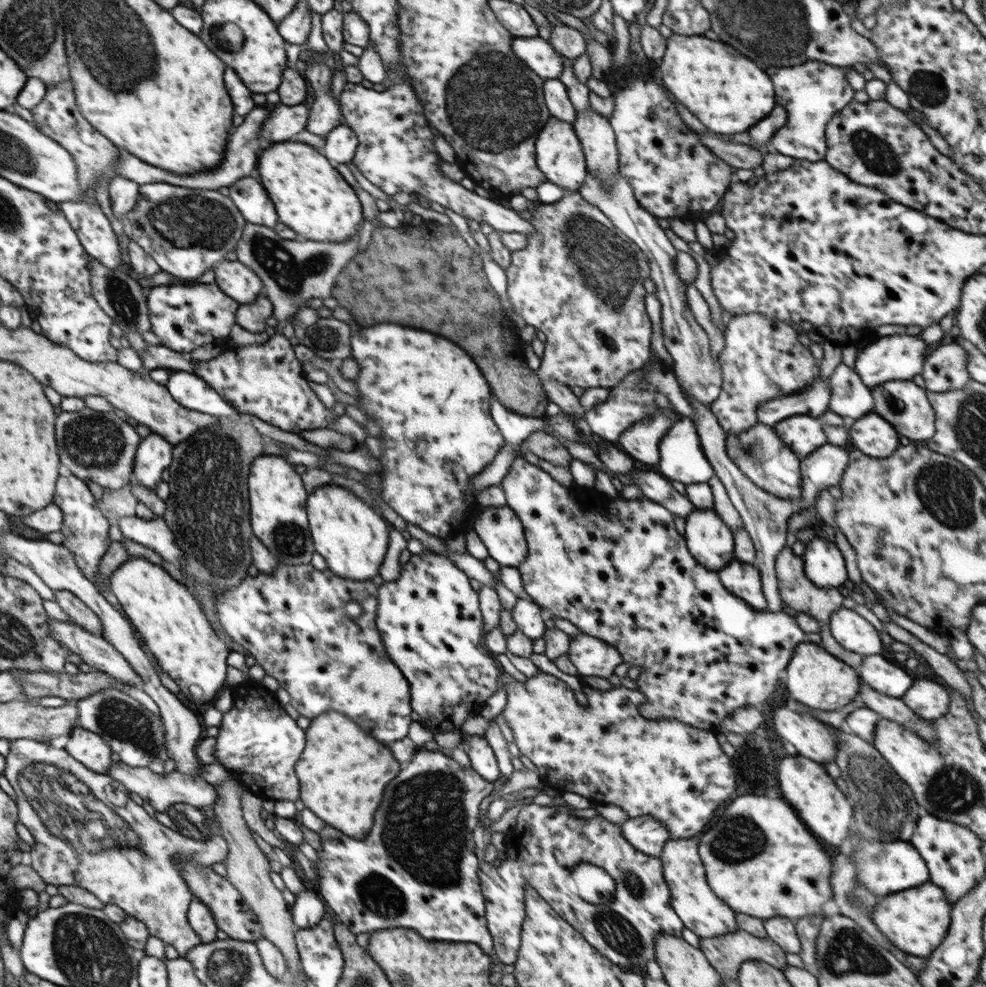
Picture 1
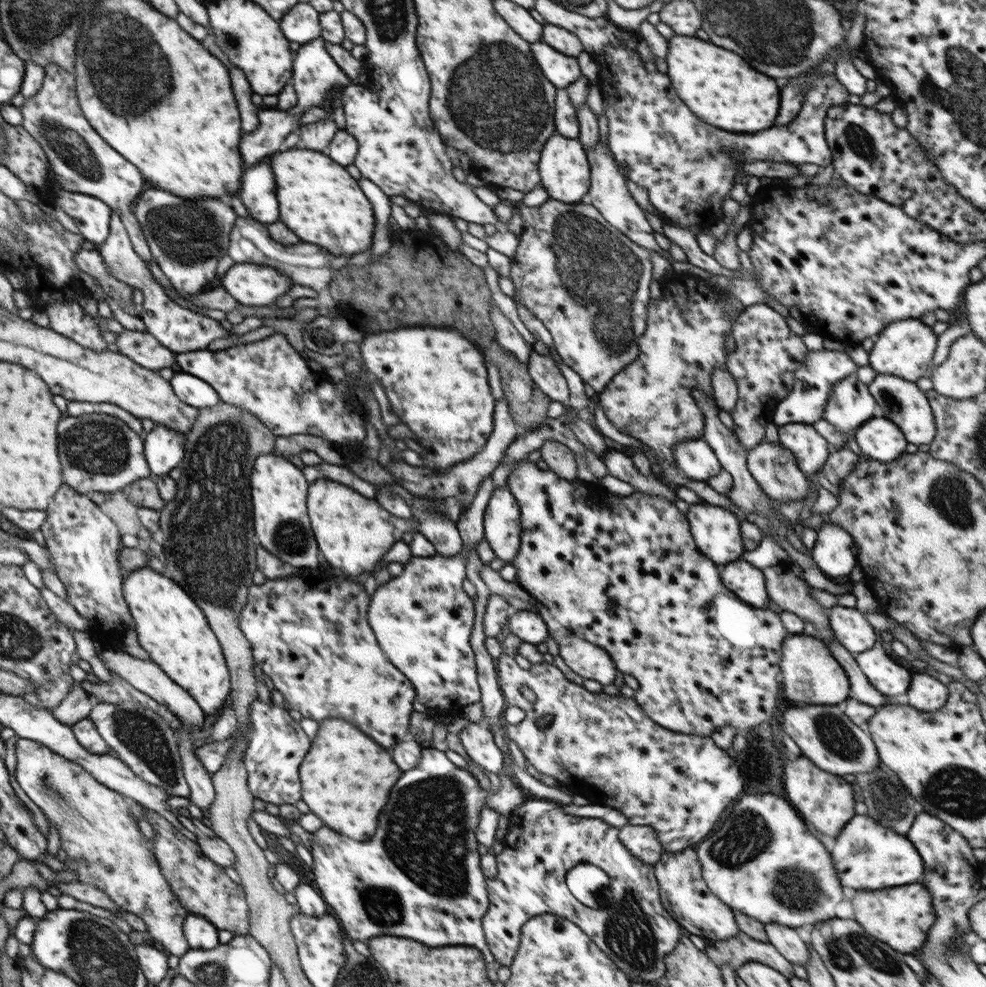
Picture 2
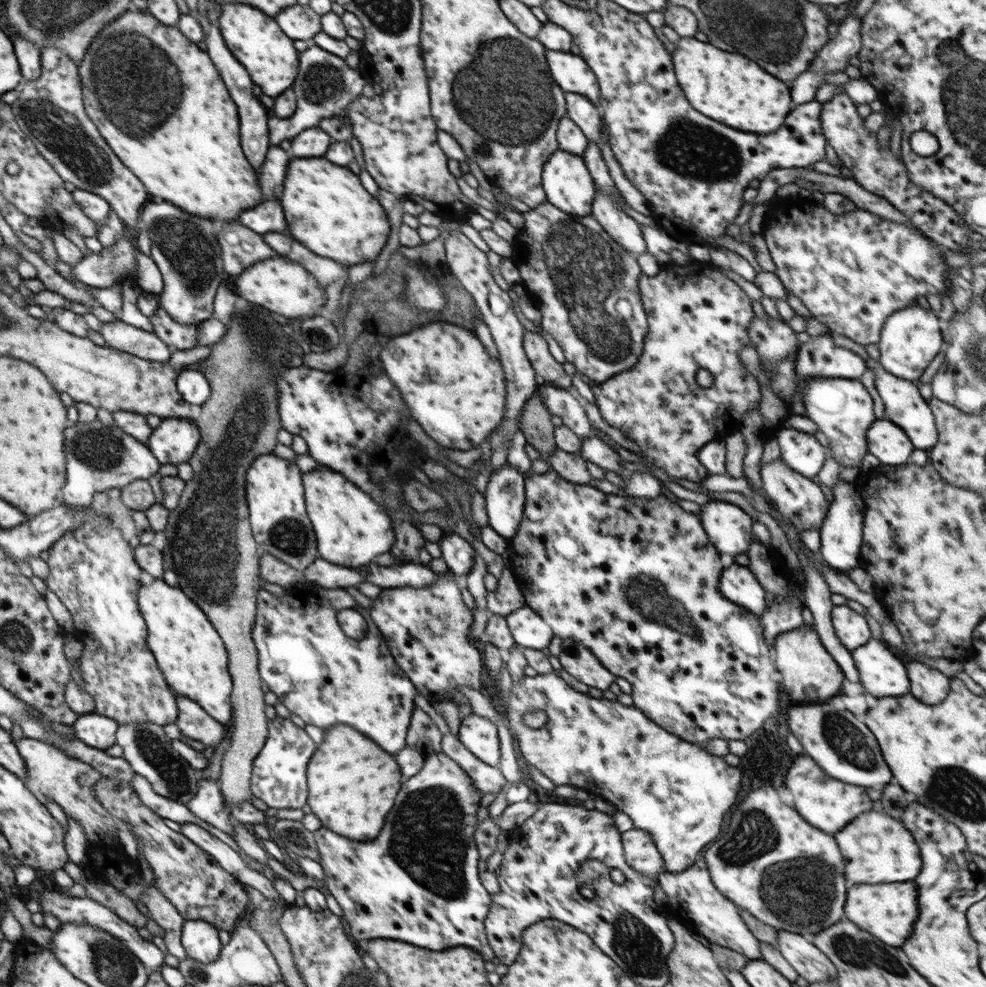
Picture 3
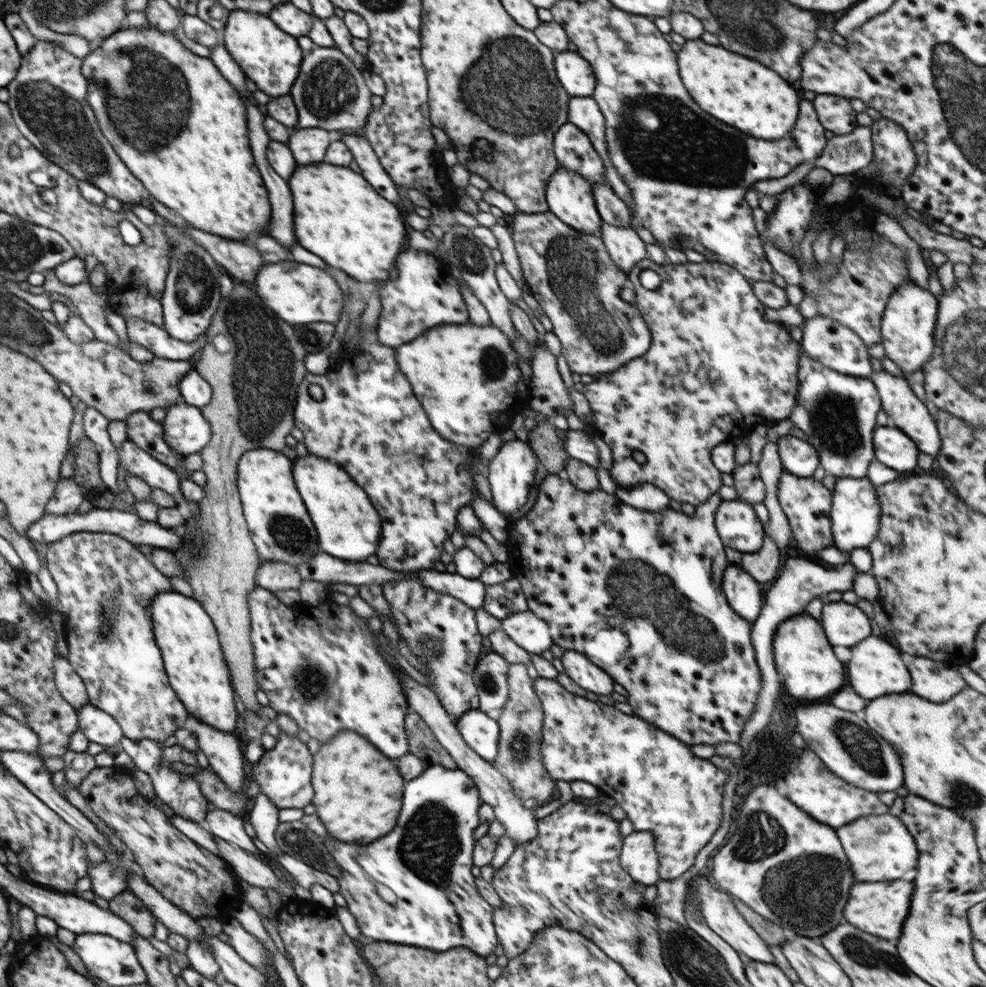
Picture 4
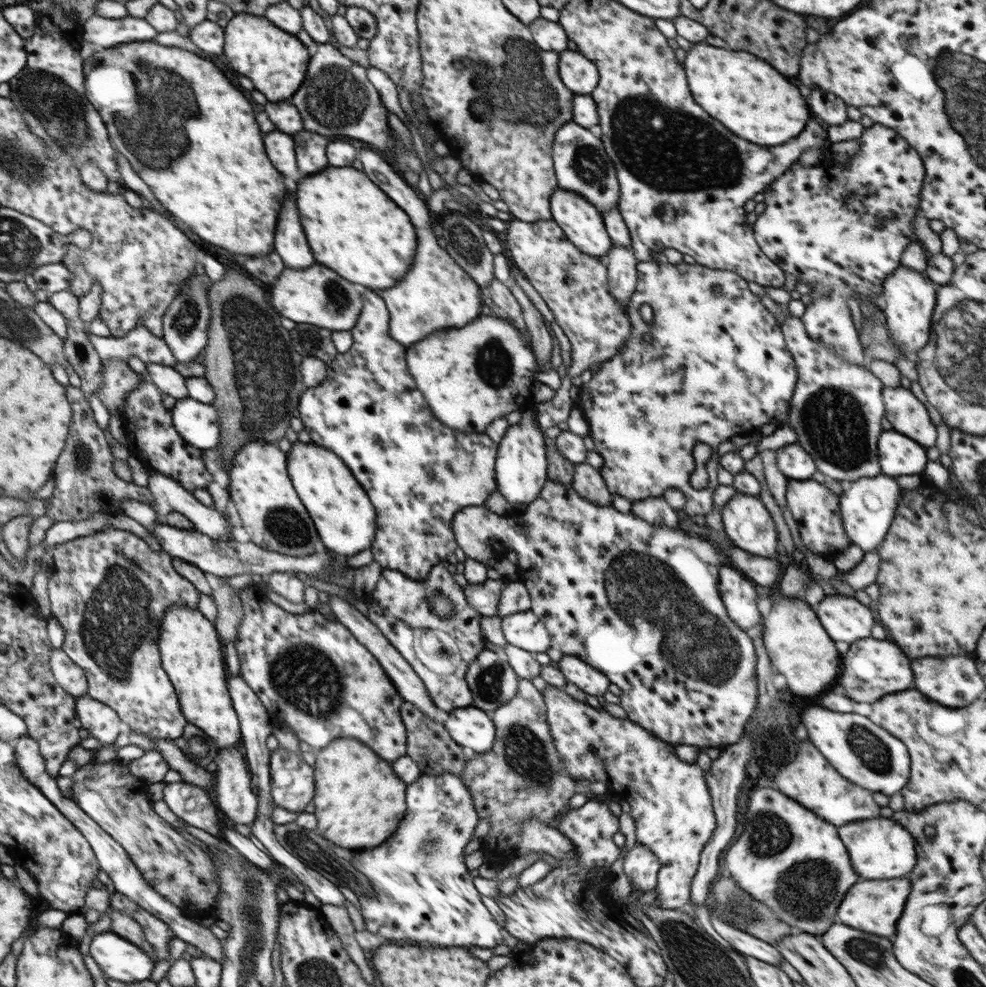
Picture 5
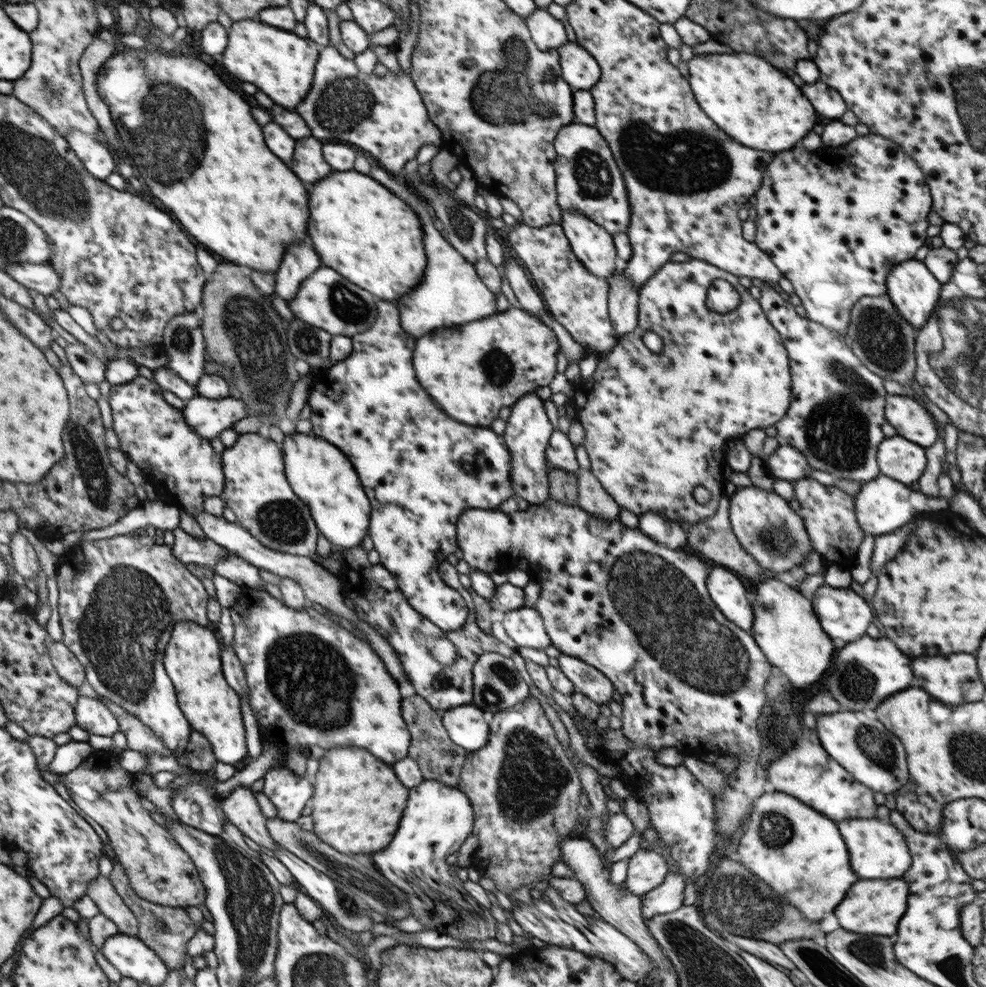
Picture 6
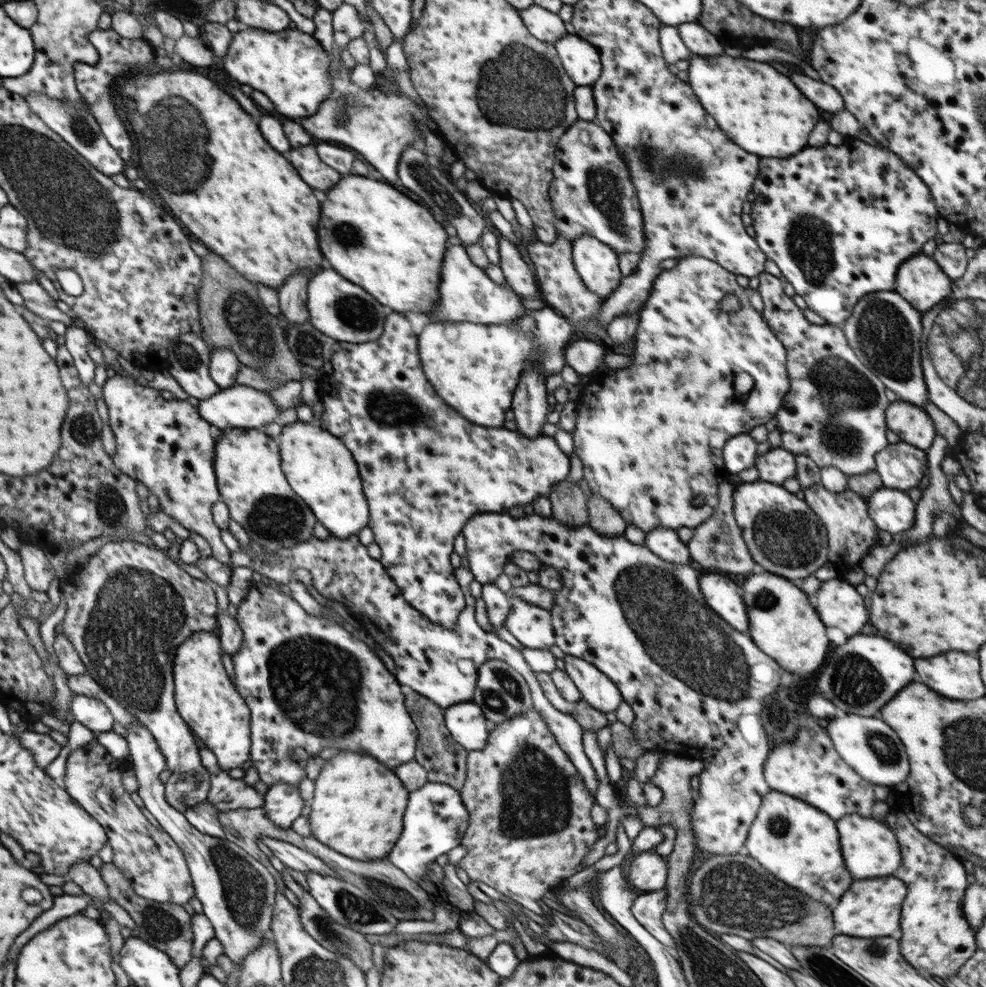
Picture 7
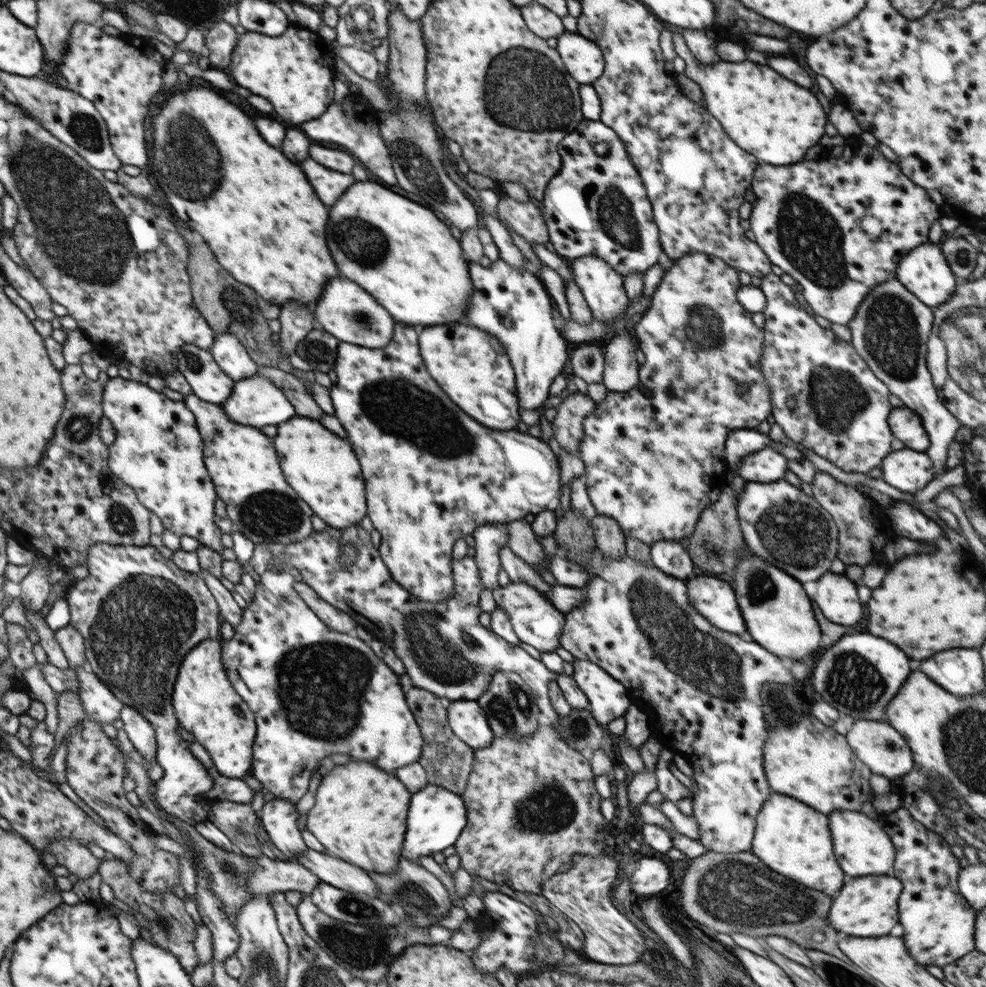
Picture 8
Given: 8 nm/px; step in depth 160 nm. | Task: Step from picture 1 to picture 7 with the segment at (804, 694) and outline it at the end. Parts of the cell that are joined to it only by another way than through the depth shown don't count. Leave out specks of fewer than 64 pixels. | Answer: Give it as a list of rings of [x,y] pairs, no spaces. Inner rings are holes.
[[[762,569],[743,578],[746,578],[744,584],[739,585],[744,590],[742,598],[754,644],[792,674],[808,676],[822,668],[830,650],[830,640],[813,601],[802,591],[800,584]]]

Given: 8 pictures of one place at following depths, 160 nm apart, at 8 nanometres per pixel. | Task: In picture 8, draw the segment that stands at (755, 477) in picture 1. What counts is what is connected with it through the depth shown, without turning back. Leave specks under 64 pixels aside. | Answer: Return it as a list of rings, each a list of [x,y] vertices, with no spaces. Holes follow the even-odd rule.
[[[818,471],[814,475],[813,497],[833,516],[839,530],[839,547],[837,557],[845,564],[862,568],[872,562],[872,558],[882,551],[888,542],[894,541],[896,532],[893,524],[882,506],[870,502],[858,490],[838,481],[829,473]]]

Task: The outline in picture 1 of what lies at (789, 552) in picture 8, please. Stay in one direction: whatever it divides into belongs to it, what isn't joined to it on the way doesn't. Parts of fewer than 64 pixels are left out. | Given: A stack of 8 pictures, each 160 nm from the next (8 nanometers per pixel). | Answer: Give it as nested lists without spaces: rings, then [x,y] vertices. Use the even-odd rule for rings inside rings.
[[[692,509],[685,516],[685,533],[688,550],[692,556],[702,564],[704,568],[711,571],[724,569],[735,558],[735,542],[731,528],[712,509]]]

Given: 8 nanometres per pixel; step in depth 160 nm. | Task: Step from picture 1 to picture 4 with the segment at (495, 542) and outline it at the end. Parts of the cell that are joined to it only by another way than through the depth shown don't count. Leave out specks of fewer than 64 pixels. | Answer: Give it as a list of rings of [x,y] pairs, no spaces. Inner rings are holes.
[[[520,439],[505,442],[498,453],[488,464],[488,482],[492,490],[492,504],[505,516],[522,508],[528,502],[530,488],[534,484],[537,468],[540,467],[539,458],[532,450],[530,443]]]

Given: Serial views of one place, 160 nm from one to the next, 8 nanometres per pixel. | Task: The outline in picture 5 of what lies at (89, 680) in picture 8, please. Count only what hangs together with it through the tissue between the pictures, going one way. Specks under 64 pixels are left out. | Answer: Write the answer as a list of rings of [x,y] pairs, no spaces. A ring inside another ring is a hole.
[[[88,694],[79,696],[75,707],[81,727],[106,745],[112,745],[124,729],[119,714],[113,708]]]

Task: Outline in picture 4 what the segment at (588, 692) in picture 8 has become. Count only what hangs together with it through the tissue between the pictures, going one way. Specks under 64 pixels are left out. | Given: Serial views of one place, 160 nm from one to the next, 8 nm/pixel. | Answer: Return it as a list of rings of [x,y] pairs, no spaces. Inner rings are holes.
[[[566,650],[561,656],[560,662],[564,666],[564,672],[578,686],[594,692],[594,694],[602,694],[602,696],[613,692],[613,678],[599,666],[592,664],[587,656],[574,650]]]

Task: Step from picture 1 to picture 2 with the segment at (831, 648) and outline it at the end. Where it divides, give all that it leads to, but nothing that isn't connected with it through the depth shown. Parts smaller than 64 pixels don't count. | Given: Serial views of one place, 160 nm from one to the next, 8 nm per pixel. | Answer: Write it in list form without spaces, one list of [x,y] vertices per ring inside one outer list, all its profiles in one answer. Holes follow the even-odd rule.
[[[778,564],[763,569],[761,572],[765,576],[769,598],[774,600],[782,610],[794,612],[796,616],[817,626],[821,634],[820,640],[828,646],[833,639],[828,610],[810,595],[810,589],[792,571],[792,567]]]

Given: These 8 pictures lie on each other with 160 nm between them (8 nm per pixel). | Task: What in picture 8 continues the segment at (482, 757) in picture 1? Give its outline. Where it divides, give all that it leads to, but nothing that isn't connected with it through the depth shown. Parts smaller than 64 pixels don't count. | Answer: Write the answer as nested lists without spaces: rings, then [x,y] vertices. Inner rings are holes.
[[[460,699],[447,704],[447,717],[453,733],[470,748],[483,749],[492,744],[494,733],[482,707],[476,701]]]

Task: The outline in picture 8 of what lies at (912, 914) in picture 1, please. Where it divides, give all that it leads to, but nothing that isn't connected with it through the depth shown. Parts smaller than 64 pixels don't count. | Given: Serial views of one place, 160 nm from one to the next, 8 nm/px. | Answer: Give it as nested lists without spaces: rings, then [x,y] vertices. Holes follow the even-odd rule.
[[[886,875],[852,878],[844,884],[838,898],[834,900],[828,920],[838,932],[848,932],[848,936],[884,936],[898,924],[898,896],[902,892],[902,881]]]

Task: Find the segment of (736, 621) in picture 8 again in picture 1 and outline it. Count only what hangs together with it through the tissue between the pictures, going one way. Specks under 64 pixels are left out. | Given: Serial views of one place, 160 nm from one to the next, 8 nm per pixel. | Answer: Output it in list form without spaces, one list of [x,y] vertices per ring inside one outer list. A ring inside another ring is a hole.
[[[732,560],[724,569],[717,572],[720,582],[732,594],[740,597],[757,611],[767,608],[762,586],[762,577],[754,565]]]

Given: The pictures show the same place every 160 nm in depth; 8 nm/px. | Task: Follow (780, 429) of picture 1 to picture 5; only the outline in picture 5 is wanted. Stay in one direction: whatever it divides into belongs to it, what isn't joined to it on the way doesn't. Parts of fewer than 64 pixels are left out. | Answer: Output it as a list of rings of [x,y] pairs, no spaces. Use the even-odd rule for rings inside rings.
[[[797,442],[775,450],[777,469],[792,480],[812,479],[817,471],[812,457]]]

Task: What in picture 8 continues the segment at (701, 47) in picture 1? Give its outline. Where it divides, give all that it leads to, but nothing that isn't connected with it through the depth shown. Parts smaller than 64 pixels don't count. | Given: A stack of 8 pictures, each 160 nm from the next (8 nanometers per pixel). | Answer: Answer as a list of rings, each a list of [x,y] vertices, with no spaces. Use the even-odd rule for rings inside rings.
[[[680,33],[673,34],[673,43],[677,55],[685,60],[685,75],[698,83],[702,90],[705,109],[720,120],[726,134],[740,148],[756,156],[760,162],[774,166],[796,164],[804,158],[808,148],[816,146],[824,136],[828,118],[810,90],[786,80],[770,66],[760,66],[748,60],[740,64],[720,61],[701,64]]]

